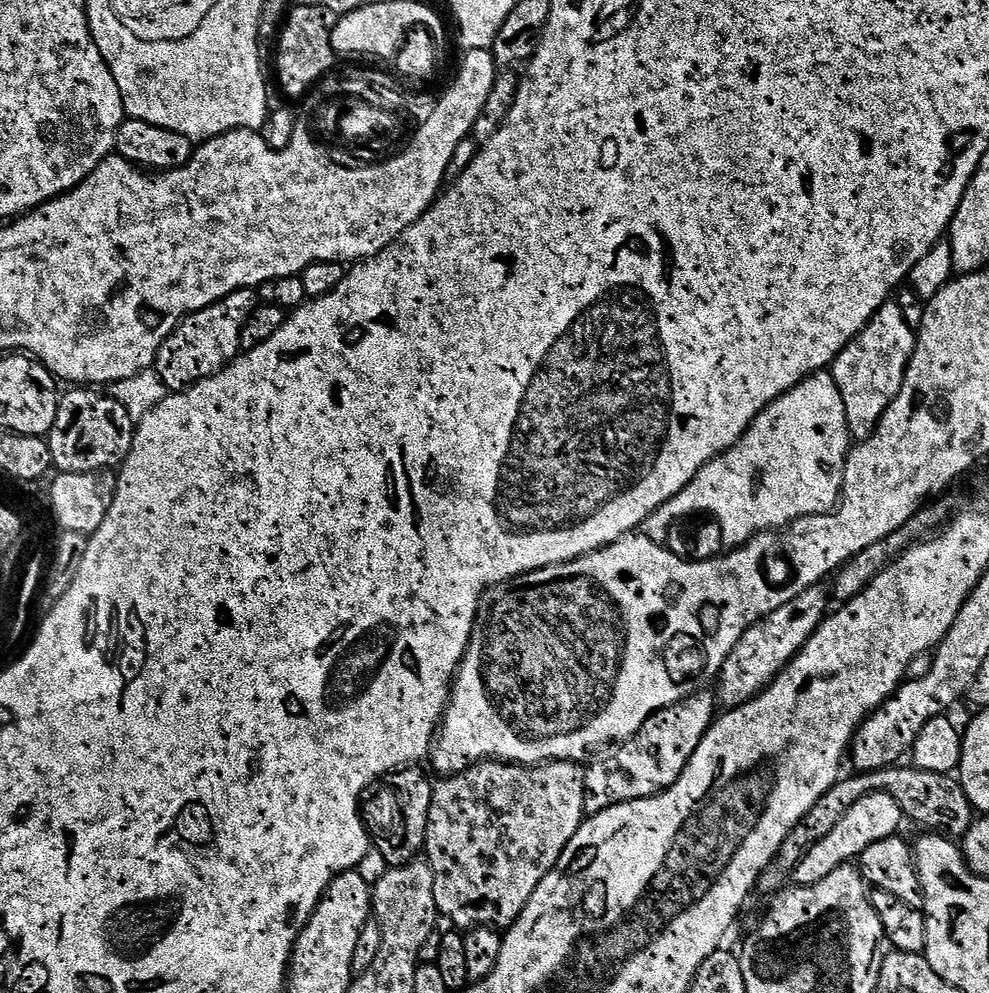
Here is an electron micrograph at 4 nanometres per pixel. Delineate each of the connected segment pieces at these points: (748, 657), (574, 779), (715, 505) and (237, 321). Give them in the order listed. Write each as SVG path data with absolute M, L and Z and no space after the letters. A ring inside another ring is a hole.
M821 582L808 587L802 594L798 594L798 597L786 602L785 606L780 606L778 610L772 611L770 615L748 628L720 668L716 680L719 703L731 710L747 704L754 696L759 695L817 631L829 613L829 602L832 602L829 585Z
M481 760L465 772L448 774L432 790L430 814L423 851L434 874L434 902L437 913L453 920L460 930L491 926L507 930L522 914L526 902L538 890L542 878L558 862L570 838L586 819L584 811L584 768L574 760L546 764L514 764L502 760Z
M831 371L816 372L813 376L807 376L805 380L798 382L798 386L794 386L774 402L770 402L770 406L766 406L766 410L762 410L762 414L758 414L758 418L754 418L754 422L748 427L747 434L733 448L726 450L718 458L711 460L706 466L702 466L702 470L698 470L696 477L682 491L674 494L674 498L670 498L670 502L664 504L662 516L665 516L665 521L668 522L682 520L693 511L692 504L688 499L696 500L695 511L711 516L712 519L718 521L722 526L722 538L725 545L739 546L745 544L747 540L754 539L761 532L787 529L792 521L801 520L804 516L822 516L831 513L842 499L844 490L844 462L849 451L850 437L848 435L848 427L846 426L846 406L842 406L842 394L834 382Z
M240 288L226 298L185 316L162 342L154 365L162 382L172 392L182 392L190 385L221 372L229 362L241 355L240 339L246 318L258 307L258 296L251 288Z

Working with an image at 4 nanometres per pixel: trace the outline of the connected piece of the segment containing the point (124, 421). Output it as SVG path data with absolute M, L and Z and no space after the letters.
M76 386L65 391L60 397L58 414L54 426L46 437L50 446L52 463L57 473L61 472L102 472L119 469L130 454L134 421L111 394L100 390L89 390Z

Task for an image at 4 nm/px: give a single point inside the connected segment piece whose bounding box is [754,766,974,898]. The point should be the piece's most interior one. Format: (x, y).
(938, 802)

